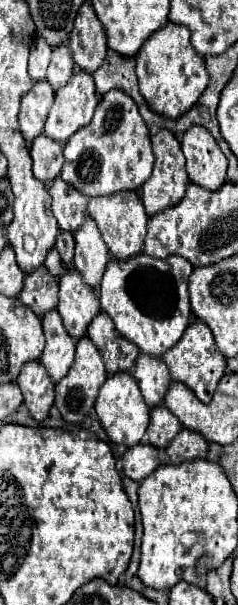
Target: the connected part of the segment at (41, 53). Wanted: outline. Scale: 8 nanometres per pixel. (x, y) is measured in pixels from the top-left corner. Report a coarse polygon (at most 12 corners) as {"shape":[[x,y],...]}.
{"shape":[[35,38],[29,56],[33,80],[45,80],[51,46]]}

